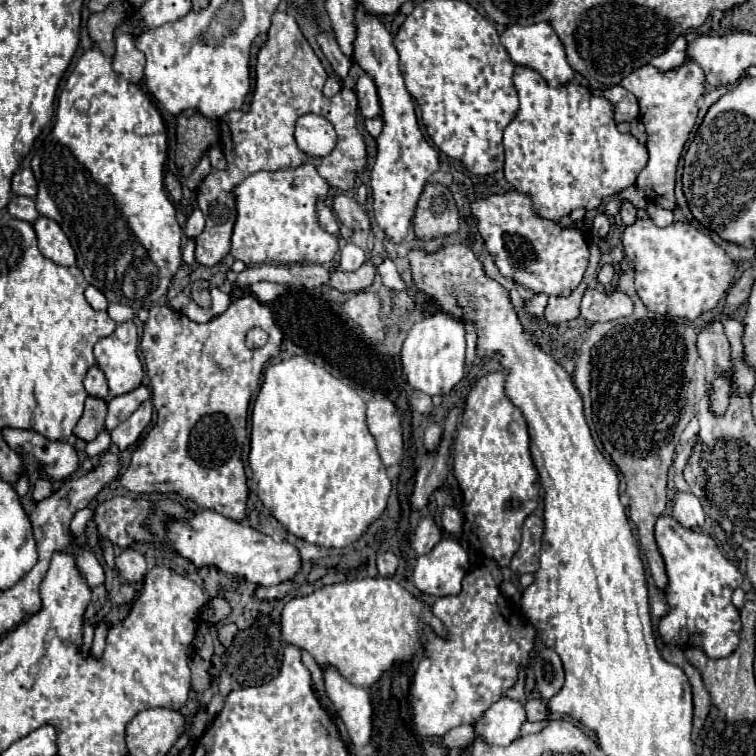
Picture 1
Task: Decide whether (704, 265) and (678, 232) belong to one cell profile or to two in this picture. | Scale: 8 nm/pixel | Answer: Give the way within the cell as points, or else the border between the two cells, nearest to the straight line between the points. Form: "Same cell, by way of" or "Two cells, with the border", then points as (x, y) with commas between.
Same cell, by way of (691, 253), (680, 248)

